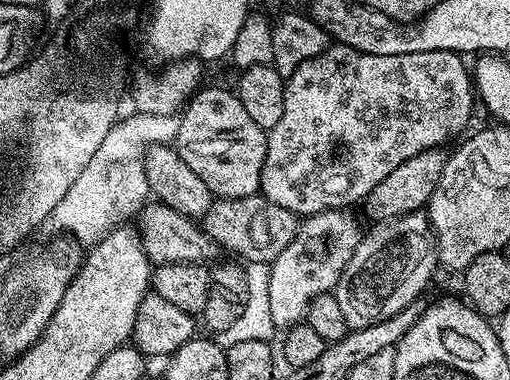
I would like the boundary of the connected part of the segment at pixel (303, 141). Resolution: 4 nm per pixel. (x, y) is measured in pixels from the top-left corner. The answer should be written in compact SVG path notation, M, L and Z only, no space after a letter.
M330 44L326 50L320 52L314 59L304 60L295 65L290 78L285 79L284 116L280 116L276 128L272 128L266 135L266 155L262 169L261 195L272 204L280 204L280 208L288 208L288 212L299 216L319 214L325 210L341 210L350 208L353 202L361 203L388 176L388 172L400 168L412 156L420 156L425 150L437 150L445 147L445 142L453 143L458 133L470 122L470 117L476 110L476 94L472 89L472 74L464 63L463 55L453 54L447 50L436 52L412 52L404 56L368 56L364 52L356 52L347 46Z

